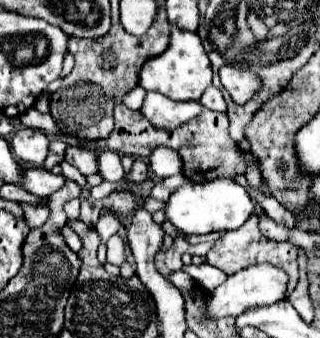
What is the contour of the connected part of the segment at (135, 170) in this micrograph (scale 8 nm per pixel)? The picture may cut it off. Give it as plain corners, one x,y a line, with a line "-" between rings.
138,158
138,160
134,162
134,166
132,166
132,170
126,174
126,180
134,182
134,184
140,184
140,182
146,180
146,172
148,172
148,166

